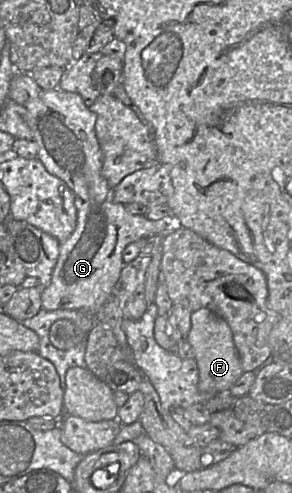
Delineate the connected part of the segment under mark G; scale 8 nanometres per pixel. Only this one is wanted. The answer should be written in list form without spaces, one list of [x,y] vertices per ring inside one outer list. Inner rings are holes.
[[[60,89],[44,90],[34,100],[24,105],[27,110],[27,123],[33,133],[33,140],[38,144],[38,159],[46,170],[63,180],[74,194],[77,209],[77,223],[67,240],[60,243],[59,257],[54,267],[48,287],[41,288],[42,308],[45,310],[80,310],[94,317],[102,306],[113,296],[113,288],[120,277],[124,261],[124,248],[139,239],[163,236],[174,225],[170,220],[150,220],[145,216],[131,214],[122,203],[113,200],[113,189],[110,188],[101,173],[103,155],[96,136],[97,116],[87,107],[82,97],[73,92]]]

